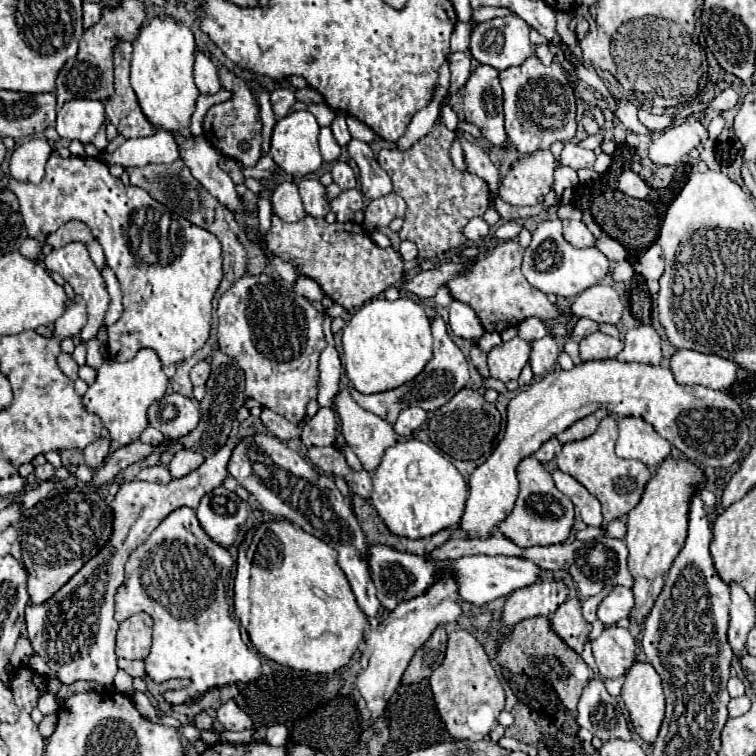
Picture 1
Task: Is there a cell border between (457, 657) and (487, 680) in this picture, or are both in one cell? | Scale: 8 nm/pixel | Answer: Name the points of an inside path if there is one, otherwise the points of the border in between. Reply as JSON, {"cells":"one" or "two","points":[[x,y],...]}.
{"cells":"one","points":[[468,673]]}

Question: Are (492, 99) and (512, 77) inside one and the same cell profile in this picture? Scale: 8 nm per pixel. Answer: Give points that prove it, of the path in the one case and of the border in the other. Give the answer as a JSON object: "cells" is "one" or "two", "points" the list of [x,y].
{"cells":"two","points":[[499,71],[498,77],[500,80],[500,85],[502,86],[502,93],[504,98],[504,129],[507,133],[508,143]]}

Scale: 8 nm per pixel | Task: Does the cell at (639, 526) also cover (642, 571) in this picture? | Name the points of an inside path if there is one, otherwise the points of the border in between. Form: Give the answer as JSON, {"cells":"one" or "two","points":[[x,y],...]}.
{"cells":"one","points":[[639,548]]}

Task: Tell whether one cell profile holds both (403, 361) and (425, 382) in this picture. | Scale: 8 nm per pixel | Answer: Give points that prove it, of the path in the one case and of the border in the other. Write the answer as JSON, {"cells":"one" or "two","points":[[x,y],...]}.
{"cells":"two","points":[[379,393],[399,388],[399,386],[413,380],[417,374],[423,371],[427,362],[432,358],[432,334]]}

